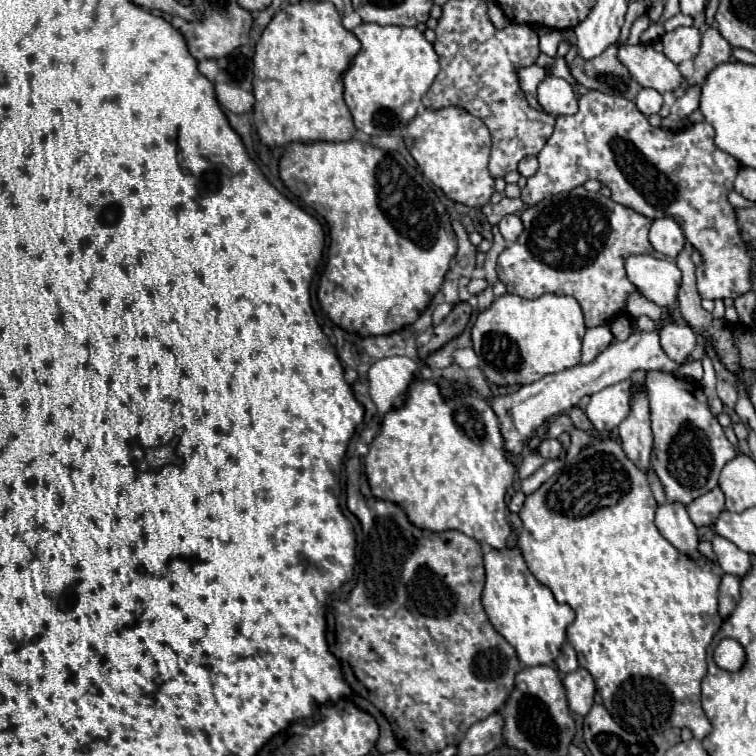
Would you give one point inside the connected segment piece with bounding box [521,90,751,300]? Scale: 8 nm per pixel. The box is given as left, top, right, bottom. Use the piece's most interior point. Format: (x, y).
(658, 173)

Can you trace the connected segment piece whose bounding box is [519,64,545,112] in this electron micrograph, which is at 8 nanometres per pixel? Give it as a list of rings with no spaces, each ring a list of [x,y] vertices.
[[[537,64],[519,70],[521,90],[525,92],[527,102],[529,102],[535,110],[539,110],[539,112],[543,112],[543,108],[541,108],[539,102],[537,102],[537,84],[539,84],[543,78],[545,78],[545,68],[541,68],[541,66],[537,66]]]

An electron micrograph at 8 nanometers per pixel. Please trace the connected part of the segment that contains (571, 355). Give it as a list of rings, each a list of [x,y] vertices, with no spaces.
[[[515,294],[499,296],[489,308],[479,312],[471,328],[479,368],[487,380],[497,386],[531,384],[547,374],[577,366],[581,362],[583,336],[585,324],[581,306],[573,296],[557,294],[543,294],[537,300],[525,300]]]

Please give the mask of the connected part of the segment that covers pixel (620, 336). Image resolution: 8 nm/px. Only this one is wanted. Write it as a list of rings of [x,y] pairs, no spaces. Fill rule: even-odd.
[[[619,314],[611,324],[611,334],[617,338],[617,340],[627,340],[629,334],[633,332],[633,320],[627,316],[627,314]]]

